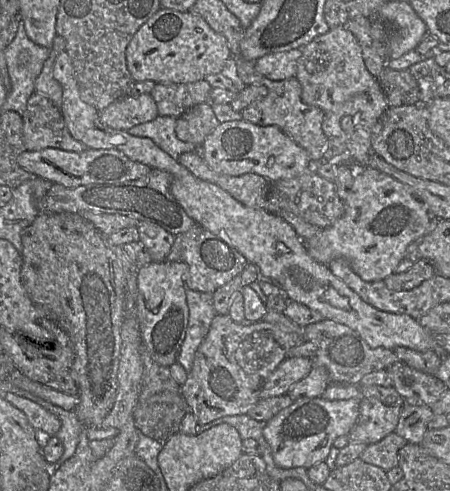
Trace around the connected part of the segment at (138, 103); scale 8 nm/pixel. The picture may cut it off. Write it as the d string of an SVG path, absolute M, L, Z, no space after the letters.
M149 94L123 96L99 112L100 121L115 130L128 130L158 117L156 103Z

